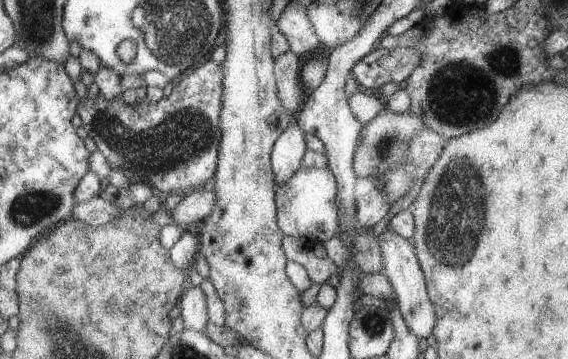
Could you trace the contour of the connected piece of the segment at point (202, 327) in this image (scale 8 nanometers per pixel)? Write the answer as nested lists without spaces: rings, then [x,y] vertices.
[[[199,285],[191,287],[183,295],[180,303],[181,317],[184,321],[184,328],[190,328],[201,334],[207,333],[209,311],[207,308],[207,295]]]

